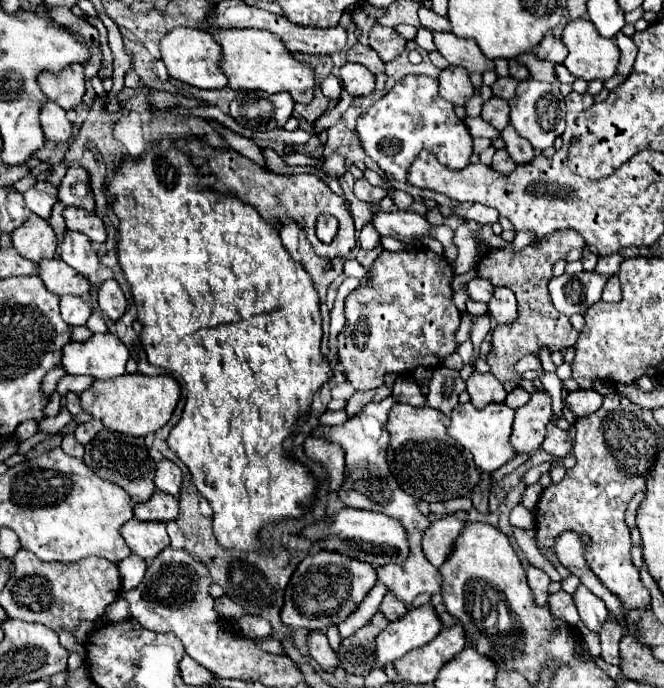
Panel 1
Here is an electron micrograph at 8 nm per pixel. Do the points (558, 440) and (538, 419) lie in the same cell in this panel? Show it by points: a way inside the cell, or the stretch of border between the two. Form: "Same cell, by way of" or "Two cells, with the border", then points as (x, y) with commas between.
Two cells, with the border (542, 448), (542, 443), (546, 436), (547, 424), (554, 420)

